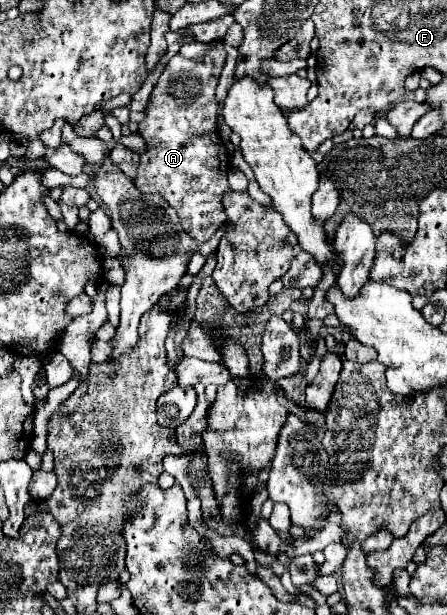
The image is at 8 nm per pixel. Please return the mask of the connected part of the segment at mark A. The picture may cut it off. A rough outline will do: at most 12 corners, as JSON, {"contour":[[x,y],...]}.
{"contour":[[221,41],[163,69],[135,187],[207,243],[225,223]]}

